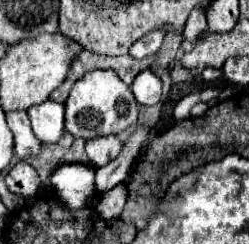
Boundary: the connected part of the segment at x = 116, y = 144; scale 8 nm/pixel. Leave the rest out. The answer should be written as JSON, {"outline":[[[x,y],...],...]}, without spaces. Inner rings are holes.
{"outline":[[[114,135],[86,141],[86,155],[88,155],[92,167],[106,165],[110,159],[114,159],[118,155],[120,149],[122,149],[122,141]]]}

